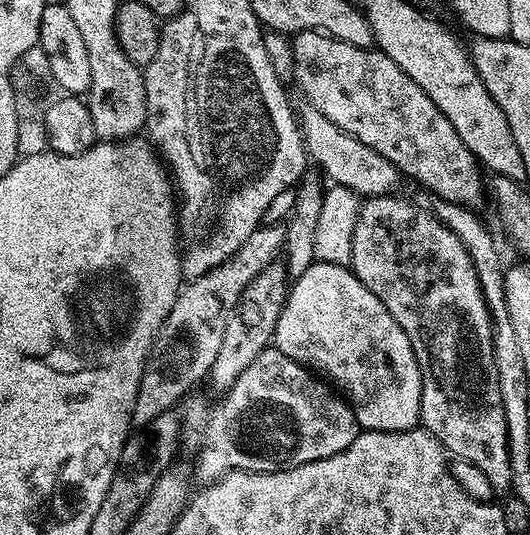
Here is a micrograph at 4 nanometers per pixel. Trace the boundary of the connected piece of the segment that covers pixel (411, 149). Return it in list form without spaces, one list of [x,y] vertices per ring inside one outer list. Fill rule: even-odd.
[[[304,30],[292,35],[293,42],[293,78],[299,89],[305,93],[304,101],[313,106],[331,124],[343,128],[351,136],[355,136],[367,148],[375,148],[379,156],[391,160],[395,168],[405,177],[422,182],[431,193],[443,202],[454,202],[456,206],[480,207],[480,202],[487,198],[487,182],[483,175],[483,167],[477,158],[459,140],[459,132],[451,128],[451,120],[435,108],[431,96],[395,64],[382,50],[368,46],[347,44],[320,30]]]

